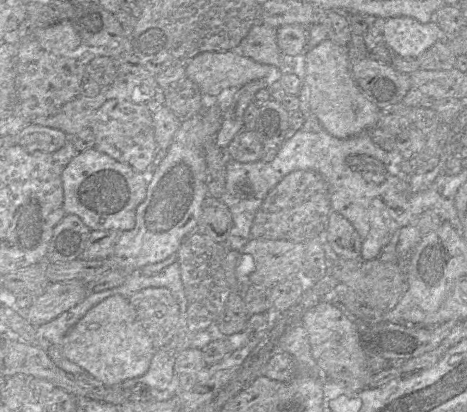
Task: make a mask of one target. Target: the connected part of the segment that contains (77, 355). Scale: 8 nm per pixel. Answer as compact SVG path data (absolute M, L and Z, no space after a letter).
M123 296L108 297L92 307L62 338L61 352L106 386L144 375L155 354L135 308Z

